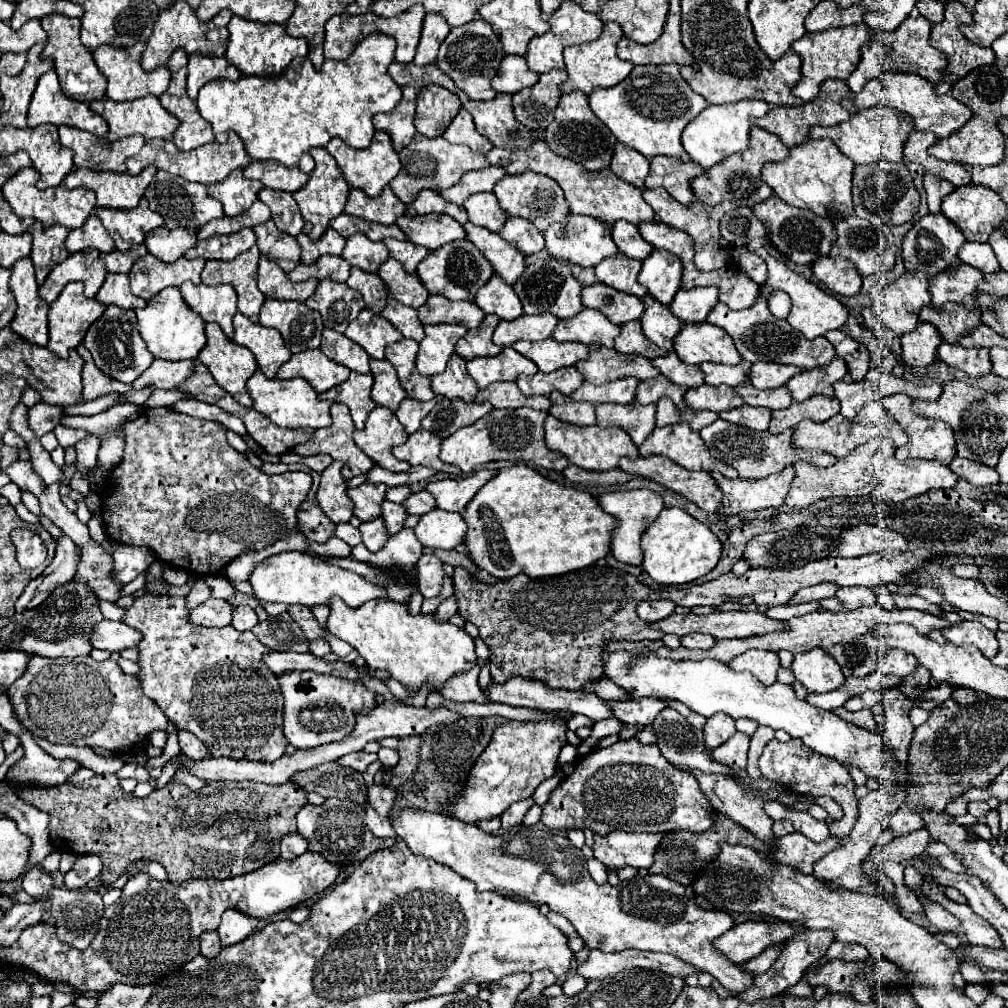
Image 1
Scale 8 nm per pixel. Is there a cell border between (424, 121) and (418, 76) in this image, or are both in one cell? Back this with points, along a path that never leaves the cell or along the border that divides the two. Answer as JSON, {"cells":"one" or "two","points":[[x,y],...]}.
{"cells":"two","points":[[418,90],[430,84],[440,85],[458,95],[462,104]]}

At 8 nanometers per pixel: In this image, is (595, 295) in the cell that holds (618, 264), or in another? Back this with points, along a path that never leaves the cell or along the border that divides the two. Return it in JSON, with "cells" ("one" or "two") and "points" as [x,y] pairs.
{"cells":"two","points":[[598,282],[604,283],[605,285],[612,287],[613,289],[617,289],[617,291],[627,293],[627,295],[634,295],[635,297],[642,298]]}

